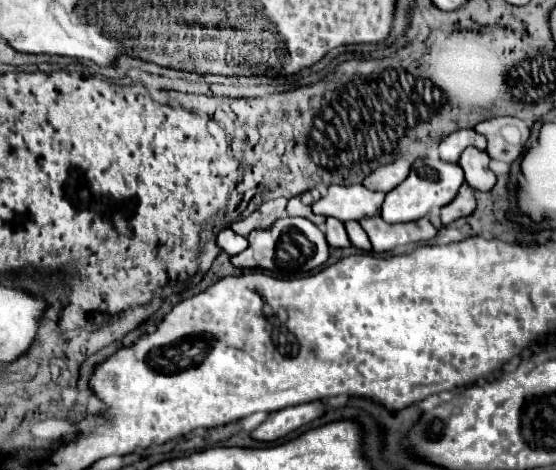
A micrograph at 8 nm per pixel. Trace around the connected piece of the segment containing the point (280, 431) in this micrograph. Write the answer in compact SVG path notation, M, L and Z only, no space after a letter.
M323 401L285 407L277 413L269 413L269 417L251 433L251 437L261 439L261 441L275 441L275 439L285 437L287 433L299 429L301 425L311 423L313 419L317 419L323 413L325 413Z

